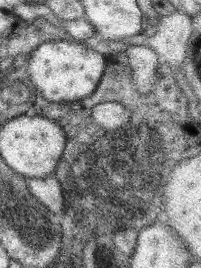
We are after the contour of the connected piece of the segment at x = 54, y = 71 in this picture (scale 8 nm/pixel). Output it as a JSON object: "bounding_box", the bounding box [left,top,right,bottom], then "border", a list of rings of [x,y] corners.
{"bounding_box":[26,39,108,103],"border":[[[72,39],[48,40],[31,53],[26,62],[30,80],[42,98],[52,103],[75,102],[91,97],[102,82],[108,64],[107,55],[102,55],[83,42]]]}

